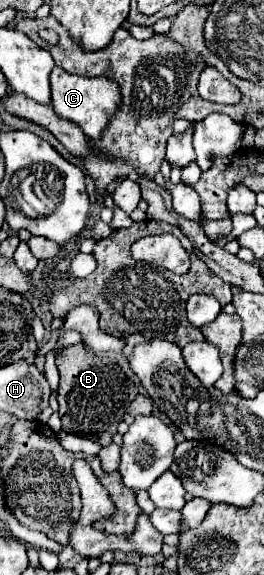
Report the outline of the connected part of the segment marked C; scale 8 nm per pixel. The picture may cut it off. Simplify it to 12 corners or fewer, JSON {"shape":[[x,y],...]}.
{"shape":[[54,67],[52,109],[98,139],[120,93]]}

